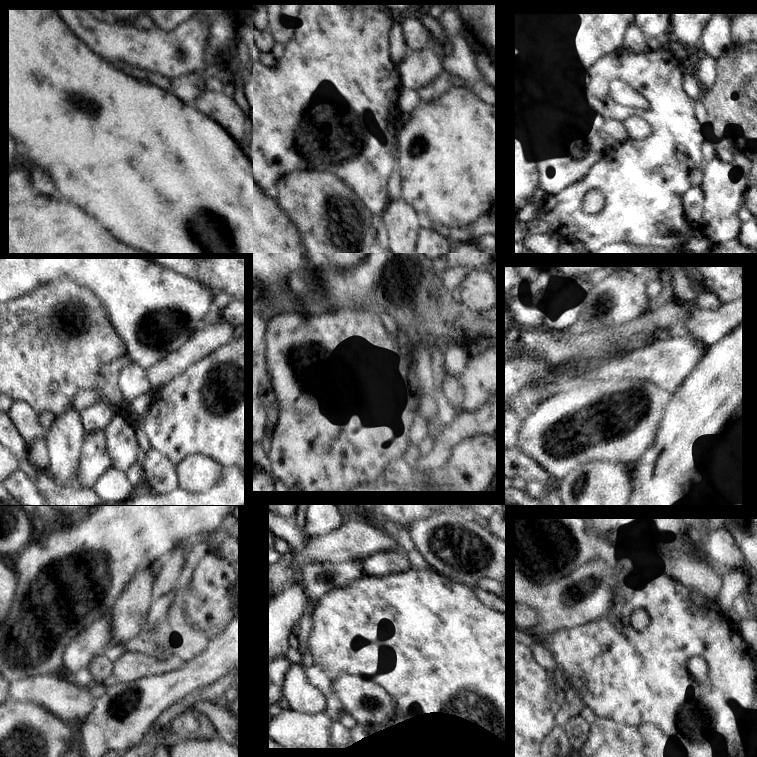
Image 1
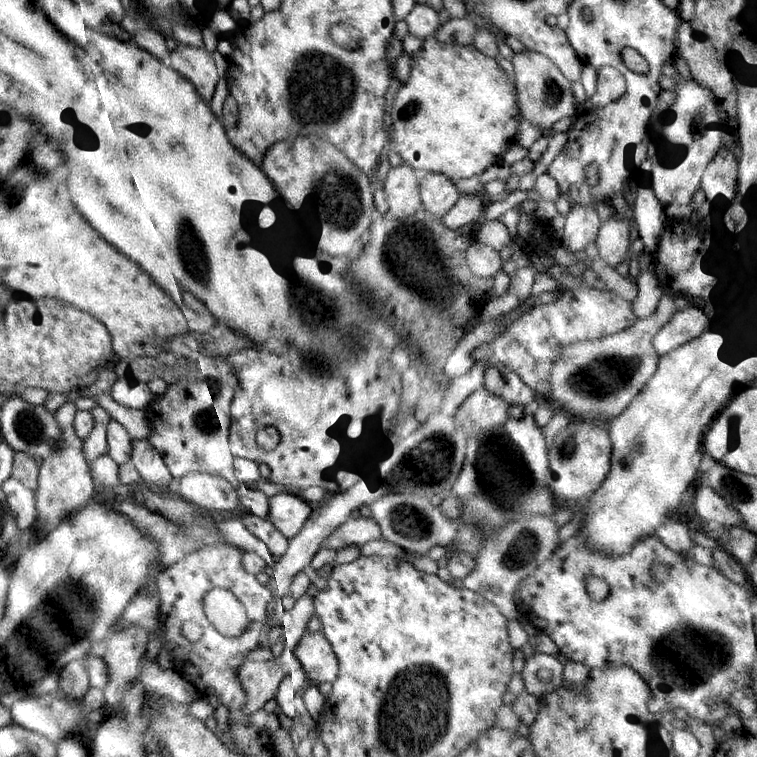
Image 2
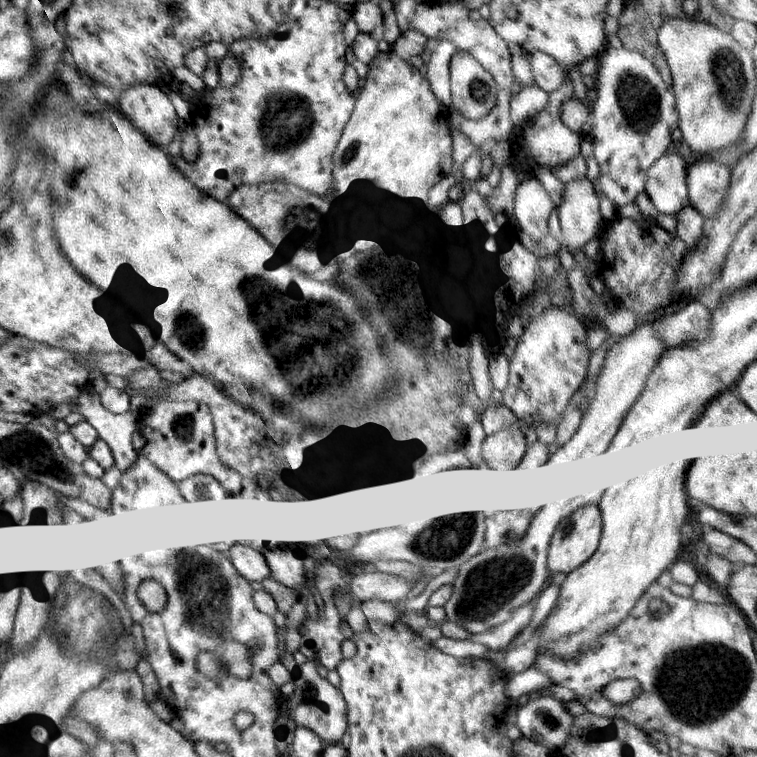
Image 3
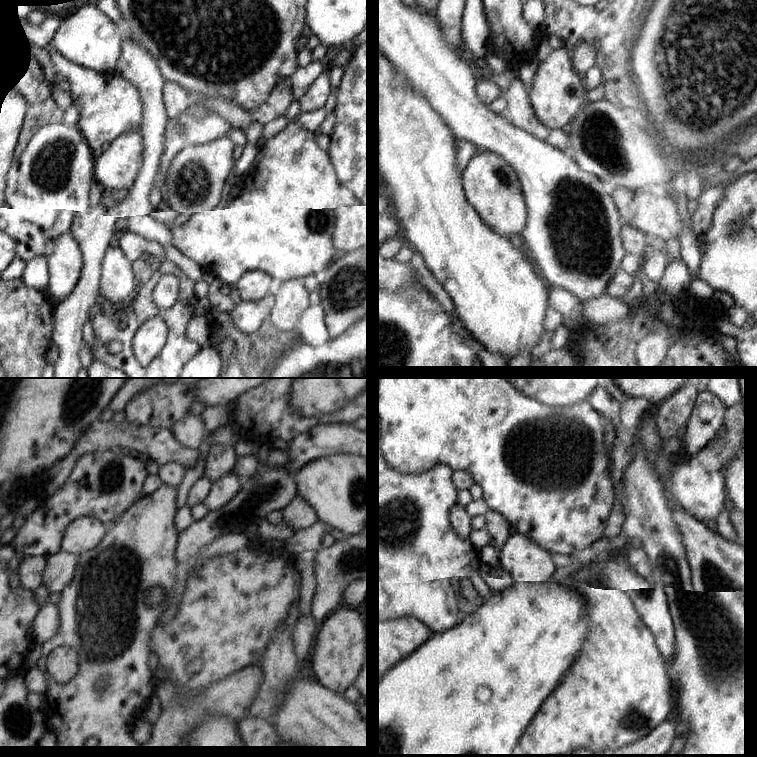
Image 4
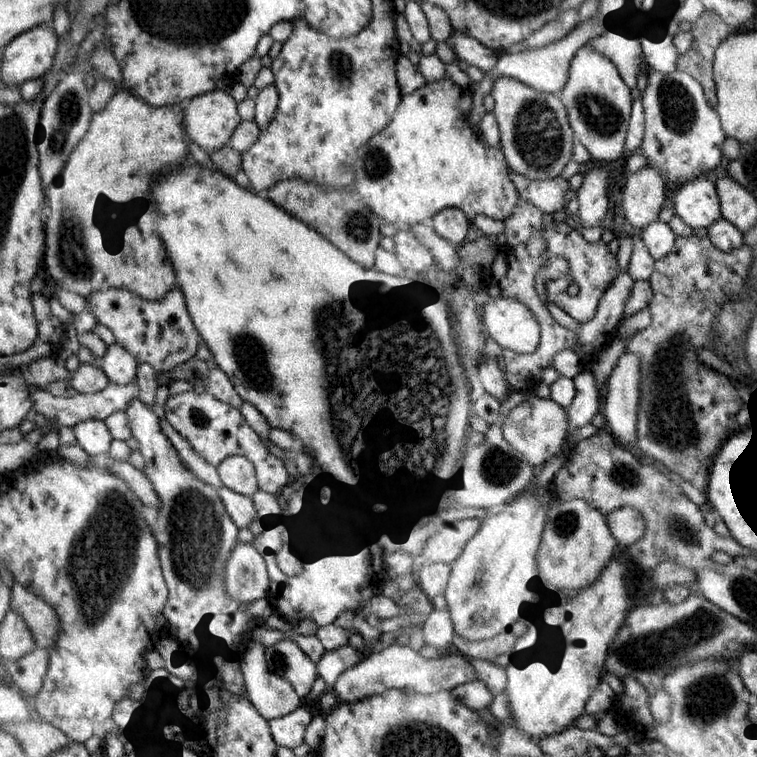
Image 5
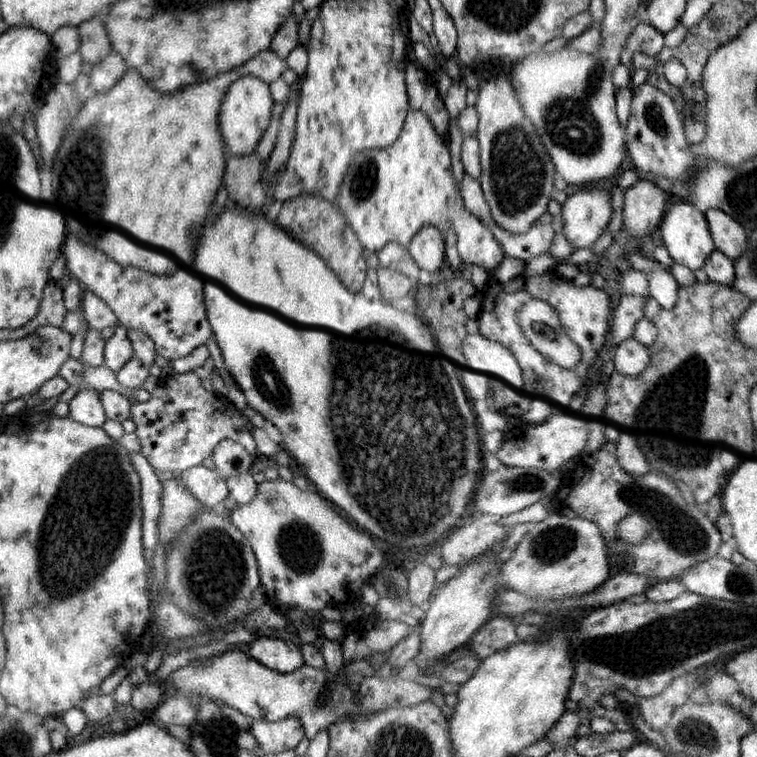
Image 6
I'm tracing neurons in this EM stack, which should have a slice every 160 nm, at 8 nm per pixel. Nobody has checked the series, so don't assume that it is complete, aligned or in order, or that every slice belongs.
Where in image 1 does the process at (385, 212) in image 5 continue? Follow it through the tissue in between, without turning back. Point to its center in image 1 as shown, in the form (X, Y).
(453, 163)

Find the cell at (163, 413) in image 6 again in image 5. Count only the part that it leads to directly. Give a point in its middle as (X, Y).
(215, 430)

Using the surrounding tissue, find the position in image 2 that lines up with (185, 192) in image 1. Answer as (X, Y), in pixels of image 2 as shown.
(158, 162)

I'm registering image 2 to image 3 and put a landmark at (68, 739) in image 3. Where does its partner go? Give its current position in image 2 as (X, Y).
(65, 676)

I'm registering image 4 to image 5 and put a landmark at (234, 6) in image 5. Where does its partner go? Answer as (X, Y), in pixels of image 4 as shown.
(506, 452)

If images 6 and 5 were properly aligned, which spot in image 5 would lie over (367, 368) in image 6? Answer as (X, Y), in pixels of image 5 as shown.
(374, 361)

